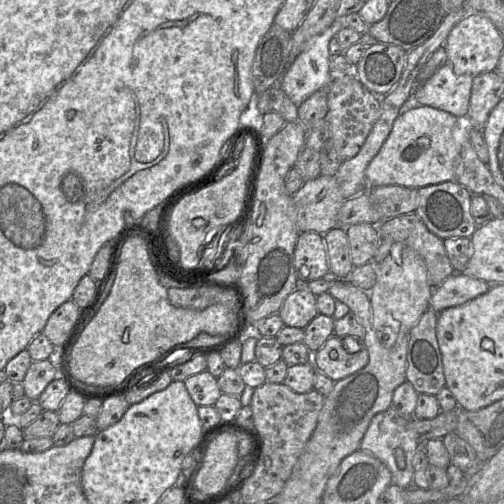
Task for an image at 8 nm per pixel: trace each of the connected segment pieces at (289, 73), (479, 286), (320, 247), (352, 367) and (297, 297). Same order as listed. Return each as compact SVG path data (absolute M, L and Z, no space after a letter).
M336 18L322 33L310 38L302 52L287 67L281 80L281 88L294 104L300 105L314 92L327 89L332 83L331 58L328 46L331 38L336 36L341 28L343 28L341 19Z
M454 272L439 286L434 287L429 308L437 313L444 309L460 306L486 293L491 285L486 281Z
M299 233L294 250L294 266L299 284L330 277L327 249L322 234Z
M332 334L323 346L312 354L313 366L333 381L343 379L362 369L368 363L368 351L364 344L356 353L348 353L340 337Z
M300 285L293 290L278 311L284 325L304 329L319 314L316 297L309 289Z

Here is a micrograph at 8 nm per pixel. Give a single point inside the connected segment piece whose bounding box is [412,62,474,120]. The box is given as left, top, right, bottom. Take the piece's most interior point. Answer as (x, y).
(446, 90)

